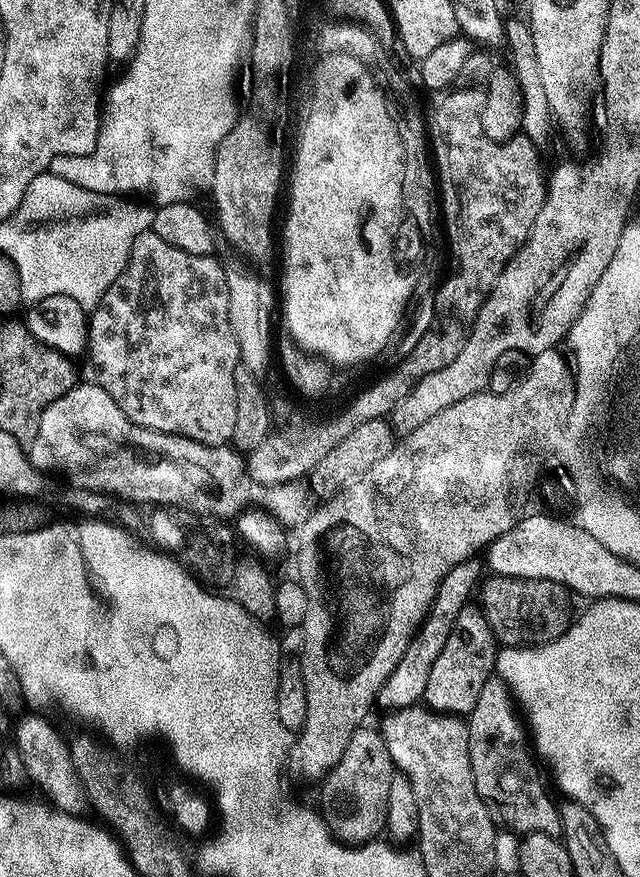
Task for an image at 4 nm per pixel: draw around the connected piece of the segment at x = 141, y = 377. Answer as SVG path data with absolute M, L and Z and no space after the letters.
M151 230L138 234L138 238L134 238L134 246L130 250L130 258L122 274L114 278L106 294L102 294L98 306L91 309L86 352L87 355L92 355L92 364L96 367L95 379L102 386L102 390L106 390L106 394L110 394L114 402L118 402L122 414L126 414L130 422L154 432L181 436L199 444L209 444L212 448L218 448L227 445L234 434L234 424L238 419L238 390L234 386L234 374L237 368L241 367L242 361L238 350L238 338L234 338L234 330L230 326L230 294L226 286L225 265L219 264L214 257L212 254L186 254L186 250L170 246L170 242L162 242L162 238L158 238L158 234Z

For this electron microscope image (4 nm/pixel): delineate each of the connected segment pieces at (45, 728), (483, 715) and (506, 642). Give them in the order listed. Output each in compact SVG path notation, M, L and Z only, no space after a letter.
M24 716L17 724L15 721L10 732L11 736L11 747L16 749L18 758L22 758L25 777L29 781L33 780L38 787L44 788L45 794L43 793L43 795L55 807L61 808L64 812L79 813L80 807L85 807L86 797L84 786L78 778L76 767L72 761L72 749L69 741L63 740L55 726L44 716Z
M493 674L482 686L474 710L466 717L474 786L488 811L505 829L517 834L537 832L556 838L560 836L560 809L540 781L540 772L532 761L530 736L524 733L516 708L512 689L499 675Z
M489 575L479 585L479 596L478 611L484 616L488 628L501 645L512 650L534 648L557 640L570 623L566 590L561 584L549 580Z

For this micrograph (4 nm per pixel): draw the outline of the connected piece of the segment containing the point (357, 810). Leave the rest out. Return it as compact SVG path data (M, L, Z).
M362 726L346 742L346 754L338 758L338 766L334 766L331 772L323 779L324 789L320 792L320 800L328 811L326 823L333 836L337 840L349 845L359 846L365 842L377 839L379 832L386 828L386 802L390 802L390 778L394 778L397 767L390 758L390 750L386 750L386 742L379 731L376 732L369 726Z

